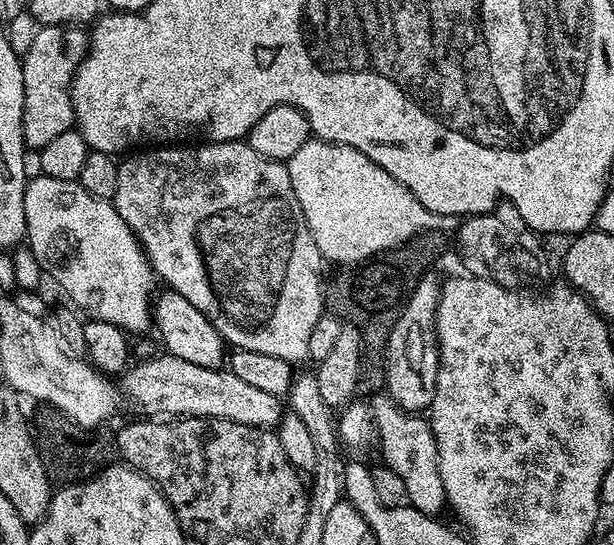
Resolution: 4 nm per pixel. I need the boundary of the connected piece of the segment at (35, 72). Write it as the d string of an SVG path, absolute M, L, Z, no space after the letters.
M39 26L28 53L21 56L24 77L24 141L27 148L41 149L60 137L60 133L75 126L74 106L70 96L70 83L78 71L78 66L86 58L88 35L81 26L44 27Z

